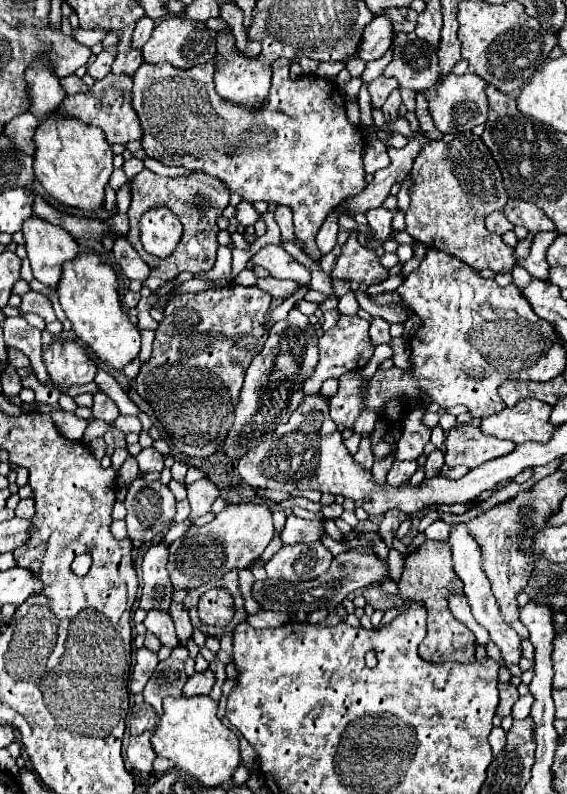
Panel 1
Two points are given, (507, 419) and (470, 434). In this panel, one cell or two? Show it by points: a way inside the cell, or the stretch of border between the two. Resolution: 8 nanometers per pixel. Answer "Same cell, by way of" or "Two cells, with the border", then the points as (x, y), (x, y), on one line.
Two cells, with the border (479, 421), (479, 429), (481, 429), (483, 433), (486, 433), (487, 435), (492, 435), (497, 439), (512, 441), (516, 446)

